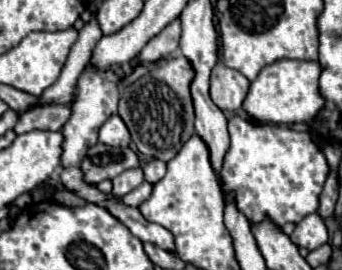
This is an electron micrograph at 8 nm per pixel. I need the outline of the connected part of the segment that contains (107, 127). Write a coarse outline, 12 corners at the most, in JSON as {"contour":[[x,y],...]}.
{"contour":[[118,114],[102,124],[98,142],[128,146],[130,132]]}

